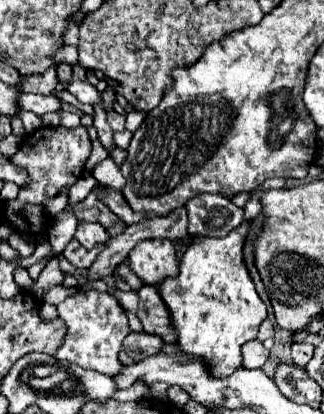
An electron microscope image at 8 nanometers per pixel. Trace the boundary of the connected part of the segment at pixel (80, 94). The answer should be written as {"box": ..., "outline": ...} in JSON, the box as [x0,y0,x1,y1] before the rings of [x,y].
{"box":[68,78,104,106],"outline":[[[72,78],[70,86],[68,86],[68,92],[74,94],[82,104],[90,104],[90,106],[96,106],[96,104],[102,104],[104,98],[102,98],[102,92],[96,90],[96,86],[92,86],[90,82],[80,82],[76,78]]]}

